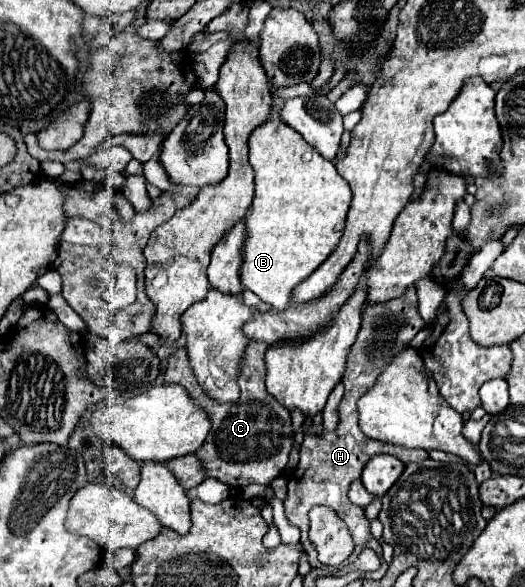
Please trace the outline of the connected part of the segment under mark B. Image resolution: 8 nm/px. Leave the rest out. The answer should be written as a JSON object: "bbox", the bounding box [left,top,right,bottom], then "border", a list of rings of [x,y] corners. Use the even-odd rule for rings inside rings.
{"bbox":[240,112,352,312],"border":[[[274,112],[266,124],[254,130],[250,136],[250,166],[254,170],[254,200],[250,206],[246,222],[246,240],[242,248],[242,266],[240,266],[240,282],[244,288],[252,290],[262,302],[270,304],[276,312],[282,312],[292,298],[292,290],[308,278],[338,246],[338,240],[344,230],[346,212],[350,208],[352,192],[348,182],[336,172],[336,166],[322,158],[316,150],[310,150],[302,136],[290,126],[282,126],[278,122],[278,114]]]}

